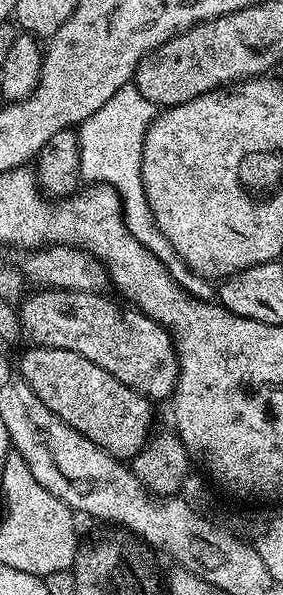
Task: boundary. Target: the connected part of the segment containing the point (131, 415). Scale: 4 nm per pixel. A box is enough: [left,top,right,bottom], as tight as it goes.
[19,345,154,460]

